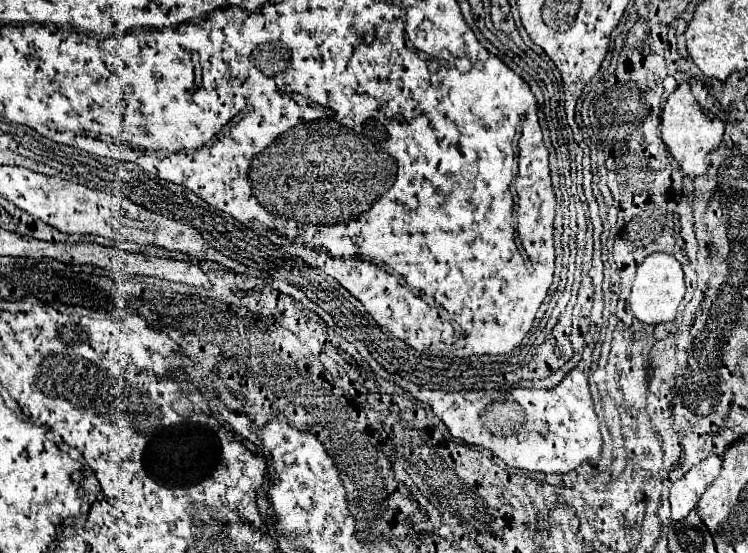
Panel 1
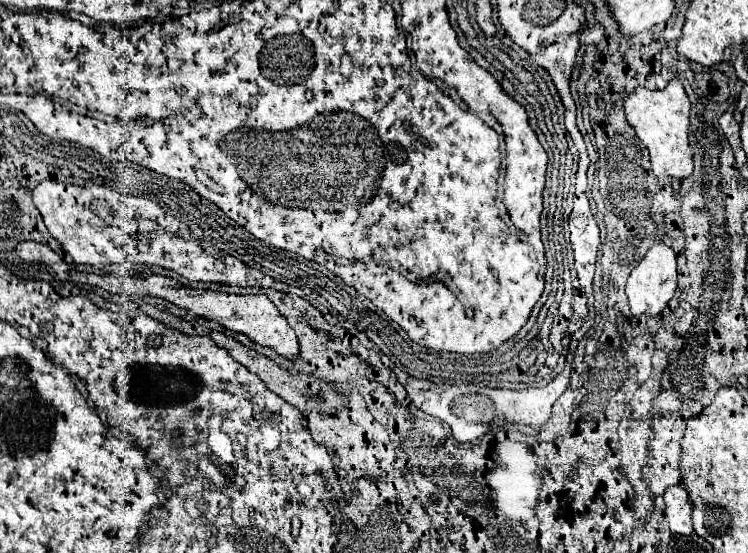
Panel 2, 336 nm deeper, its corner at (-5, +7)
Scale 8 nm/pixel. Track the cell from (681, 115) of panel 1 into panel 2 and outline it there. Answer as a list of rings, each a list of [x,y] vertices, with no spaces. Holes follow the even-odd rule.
[[[672,79],[664,91],[650,89],[634,89],[624,97],[624,113],[626,121],[634,127],[638,139],[650,151],[652,173],[656,177],[676,177],[686,179],[692,175],[692,147],[688,143],[688,117],[690,117],[690,101],[678,79]]]

